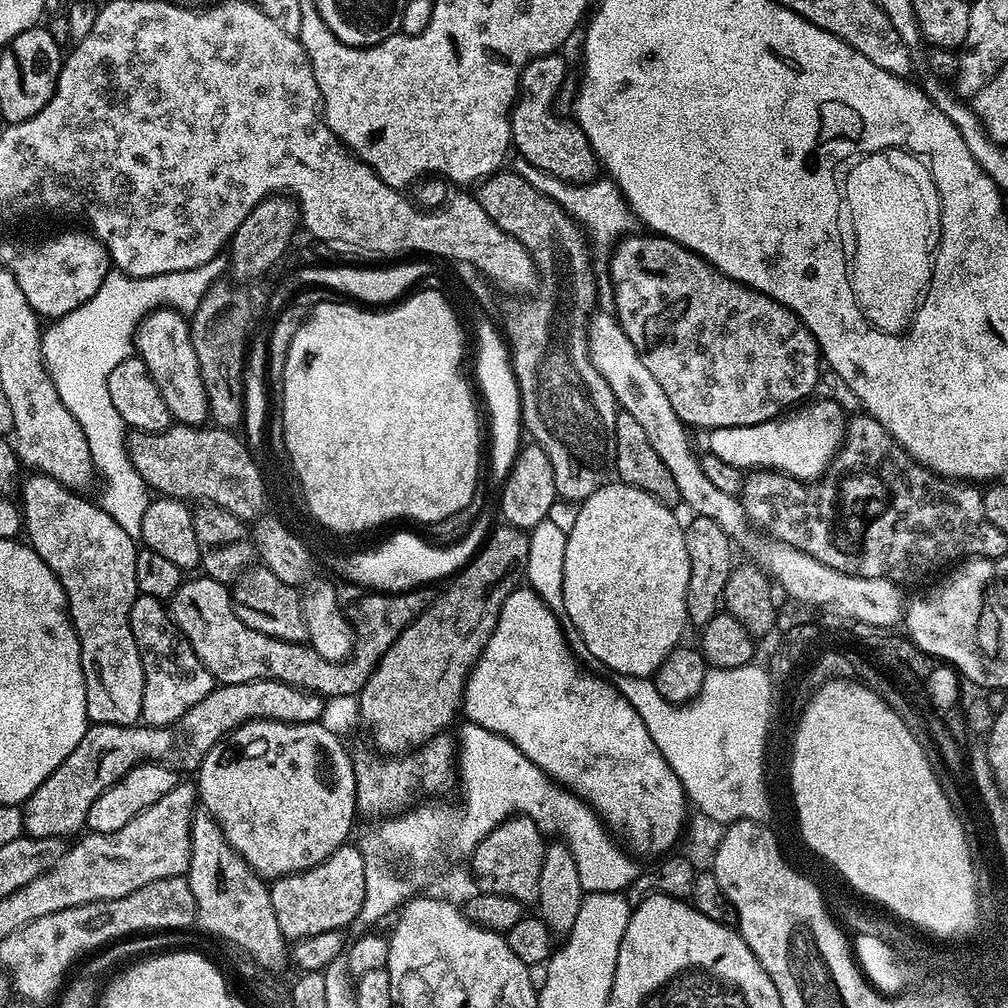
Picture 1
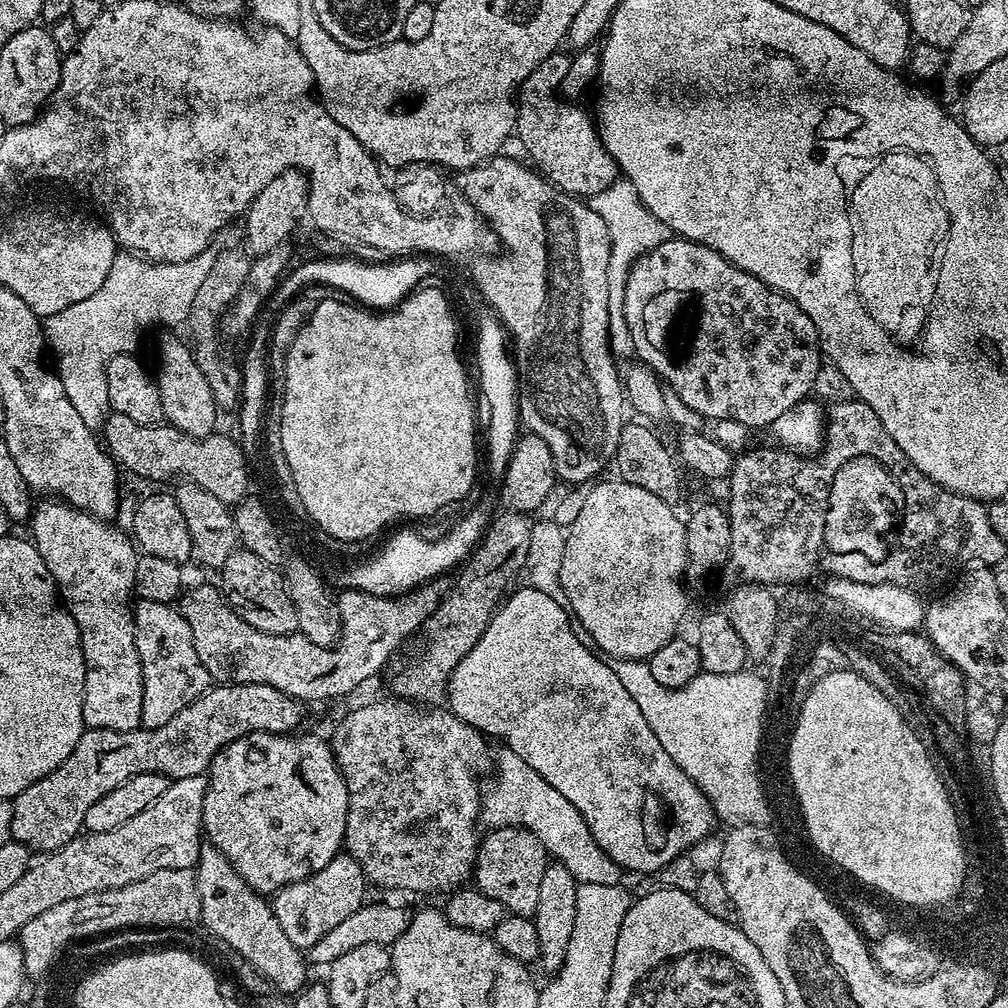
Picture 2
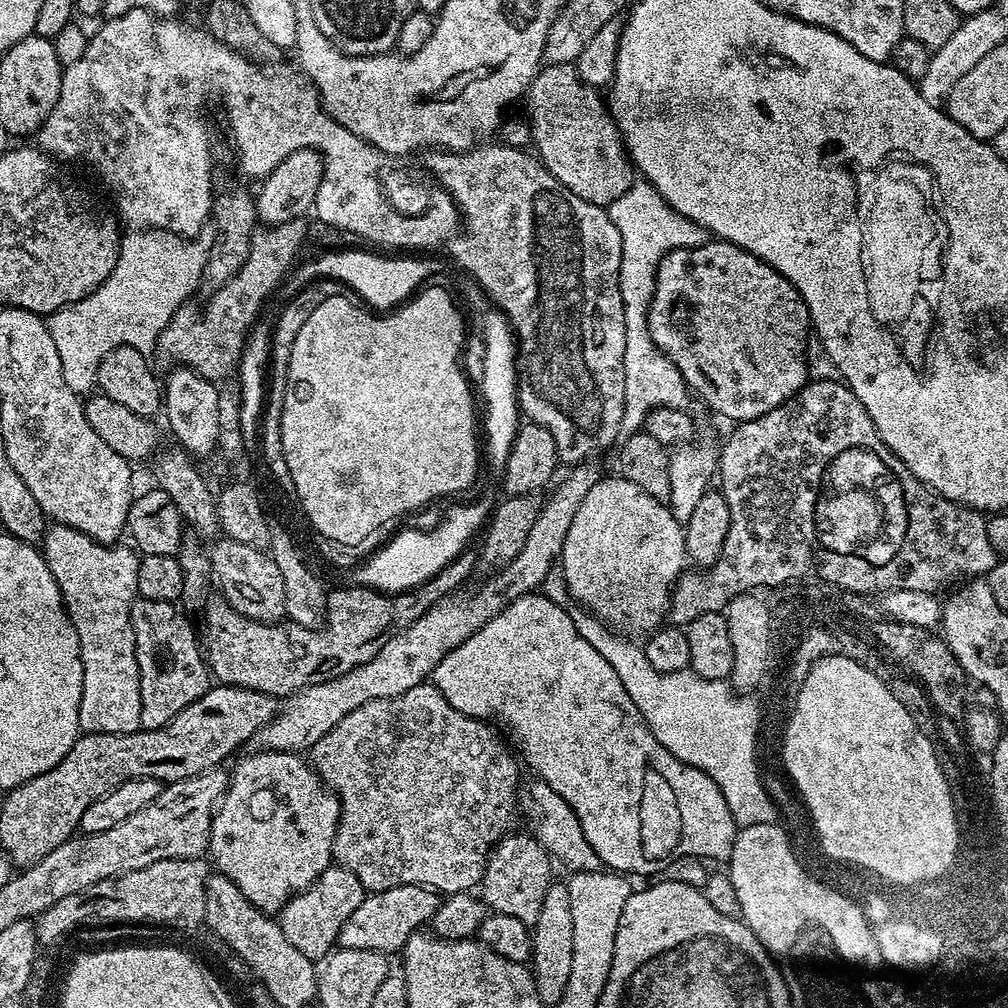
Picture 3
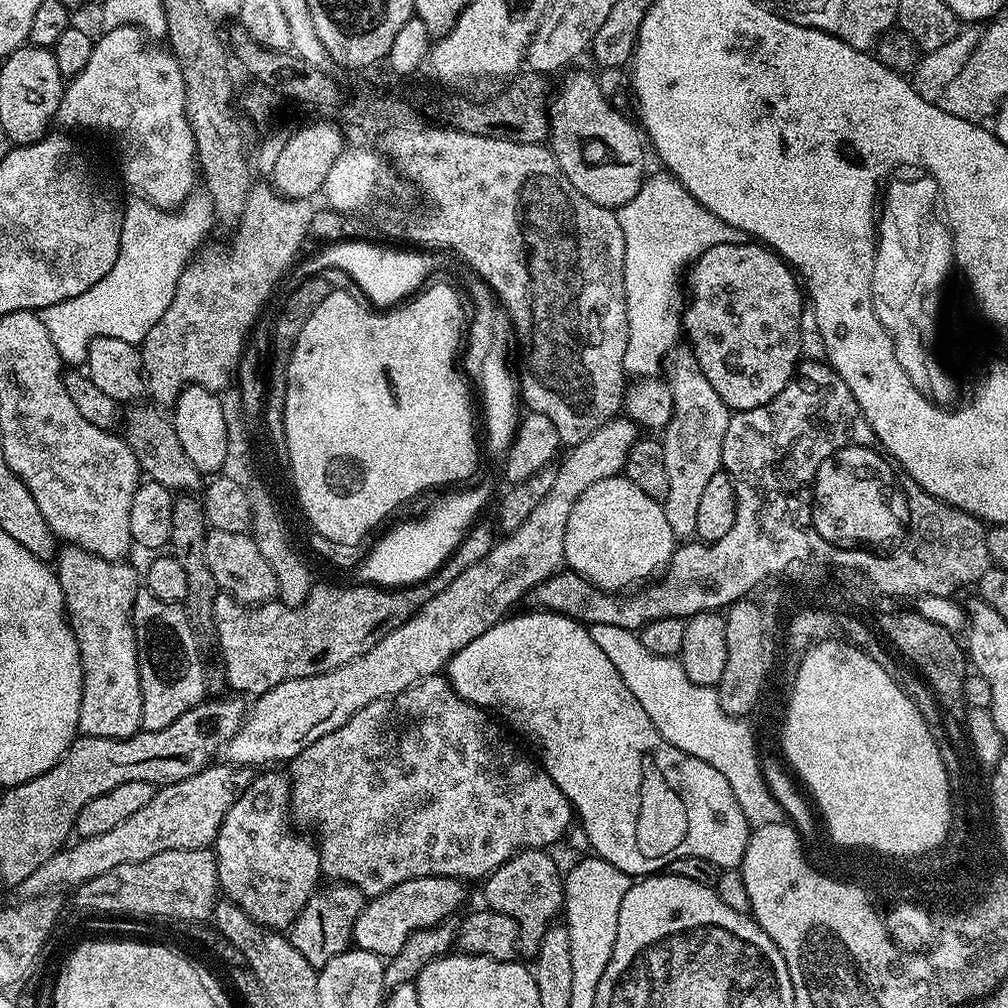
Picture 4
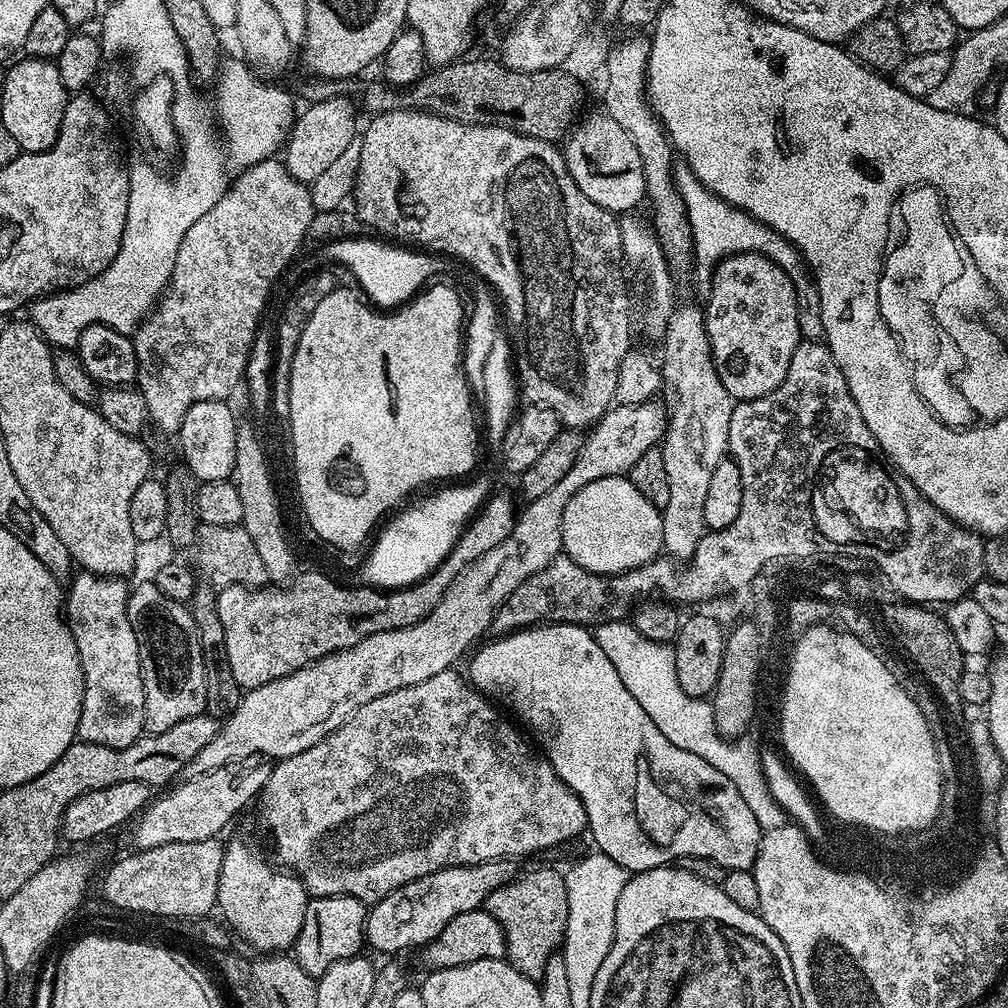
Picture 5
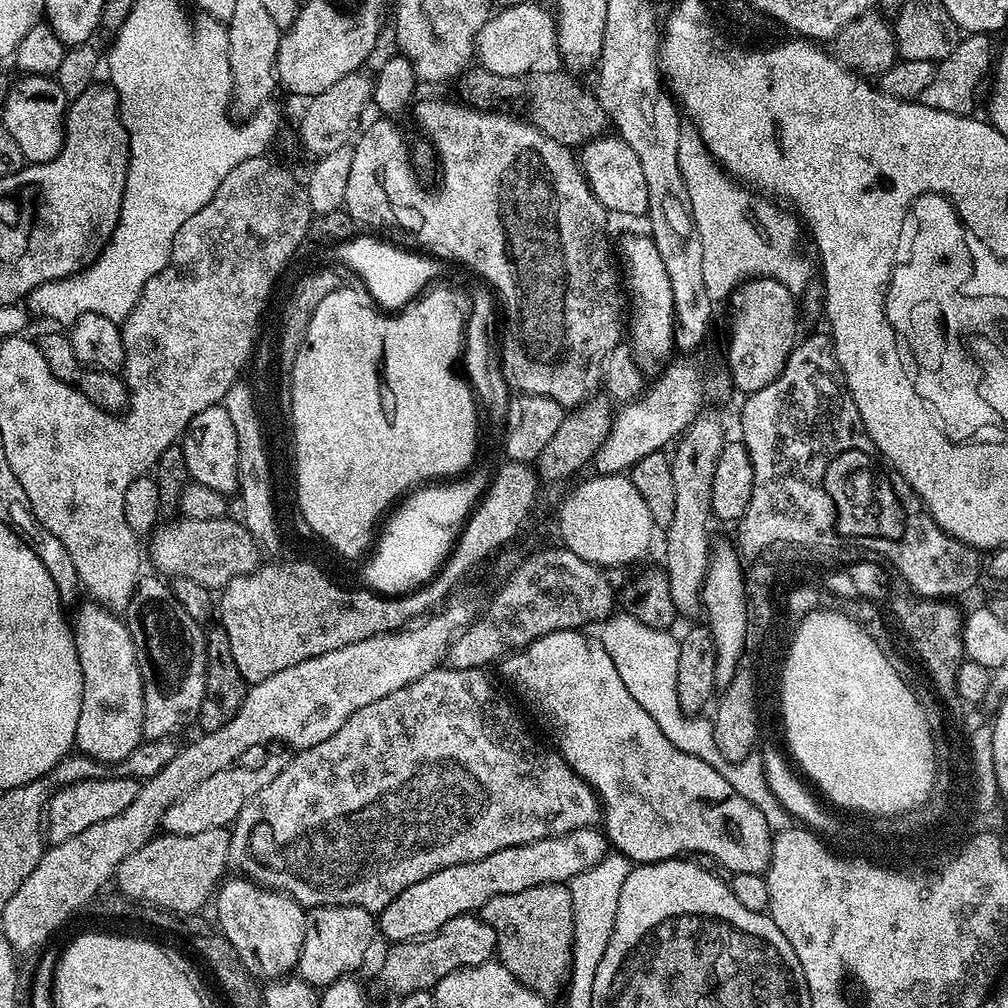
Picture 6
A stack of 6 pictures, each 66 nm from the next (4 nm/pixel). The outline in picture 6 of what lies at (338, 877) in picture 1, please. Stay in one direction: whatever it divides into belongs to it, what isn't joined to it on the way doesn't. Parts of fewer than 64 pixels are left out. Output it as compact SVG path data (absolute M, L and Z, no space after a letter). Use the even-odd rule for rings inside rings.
M318 906L307 909L307 913L298 976L313 988L323 990L363 966L372 943L378 940L378 920L373 913L362 910L362 906Z

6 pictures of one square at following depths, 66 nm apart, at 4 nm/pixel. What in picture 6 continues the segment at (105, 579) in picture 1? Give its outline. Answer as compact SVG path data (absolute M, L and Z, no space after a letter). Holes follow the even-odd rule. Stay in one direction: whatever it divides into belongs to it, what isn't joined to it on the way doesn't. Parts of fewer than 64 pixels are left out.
M87 603L75 609L76 620L74 616L71 621L84 683L75 747L99 764L120 766L144 740L144 687L138 654L127 623L117 613L98 603Z

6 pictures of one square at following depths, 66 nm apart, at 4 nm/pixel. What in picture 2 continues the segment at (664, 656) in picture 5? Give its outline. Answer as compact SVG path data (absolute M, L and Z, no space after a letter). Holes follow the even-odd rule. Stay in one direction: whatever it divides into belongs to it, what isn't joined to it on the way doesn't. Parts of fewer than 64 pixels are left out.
M616 660L614 667L622 686L626 686L638 710L642 710L642 718L646 718L650 730L654 730L654 738L662 742L662 750L666 750L666 754L670 754L670 758L674 758L674 762L678 762L678 766L682 766L689 778L704 791L721 825L737 828L743 824L768 826L773 823L773 805L769 793L764 793L766 784L757 783L754 771L764 696L761 681L753 680L752 676L739 676L736 672L710 674L702 670L693 680L686 682L686 686L667 688L654 679L654 674L650 674L650 666L643 660Z

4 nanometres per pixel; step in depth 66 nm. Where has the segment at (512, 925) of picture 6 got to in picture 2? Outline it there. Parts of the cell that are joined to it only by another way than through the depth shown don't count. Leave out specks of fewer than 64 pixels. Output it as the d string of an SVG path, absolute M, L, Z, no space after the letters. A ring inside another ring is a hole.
M519 826L494 828L481 839L480 848L476 851L474 884L482 894L497 899L511 915L531 917L538 906L538 889L542 882L542 874L548 868L549 863L550 857L547 850L542 846L542 842L538 842L538 838L530 830Z

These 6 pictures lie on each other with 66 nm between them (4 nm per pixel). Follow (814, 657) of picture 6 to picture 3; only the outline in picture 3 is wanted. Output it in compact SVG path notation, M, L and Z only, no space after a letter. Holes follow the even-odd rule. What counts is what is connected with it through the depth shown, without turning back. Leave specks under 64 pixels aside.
M841 655L824 658L824 664L820 662L816 672L808 676L808 684L802 684L800 712L794 714L792 729L786 730L786 762L783 767L788 766L792 767L788 776L795 791L808 796L808 805L812 808L811 825L818 837L820 851L828 848L832 856L848 856L850 862L868 864L868 868L884 872L884 876L889 876L891 880L924 880L948 868L948 863L952 861L952 848L956 848L956 828L952 828L952 804L948 804L948 788L944 788L940 768L936 768L936 760L932 760L932 748L928 748L928 740L912 728L912 720L904 716L904 708L888 696L887 690L880 688L879 682L872 680L860 662Z

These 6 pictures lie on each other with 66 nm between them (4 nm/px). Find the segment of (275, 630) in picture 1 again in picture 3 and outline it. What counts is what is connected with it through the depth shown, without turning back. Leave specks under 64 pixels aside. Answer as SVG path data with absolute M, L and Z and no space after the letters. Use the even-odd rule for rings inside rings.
M227 538L217 539L216 542L216 545L211 545L210 555L212 557L212 575L218 585L219 595L228 601L230 607L238 610L238 614L242 614L246 618L257 620L263 624L283 621L286 616L286 590L282 590L282 573L279 572L278 566L274 566L271 555L254 546L246 546L246 542Z

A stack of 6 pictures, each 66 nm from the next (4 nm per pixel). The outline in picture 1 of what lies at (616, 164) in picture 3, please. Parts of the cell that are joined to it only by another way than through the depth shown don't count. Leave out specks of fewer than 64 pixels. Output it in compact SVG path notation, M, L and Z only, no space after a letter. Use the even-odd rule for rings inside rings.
M560 54L534 58L522 70L518 95L510 113L512 148L520 151L517 152L519 159L538 166L538 170L546 170L560 180L595 180L598 176L598 161L586 134L582 134L582 130L571 119L554 111L556 94L569 75L567 72L568 68Z

